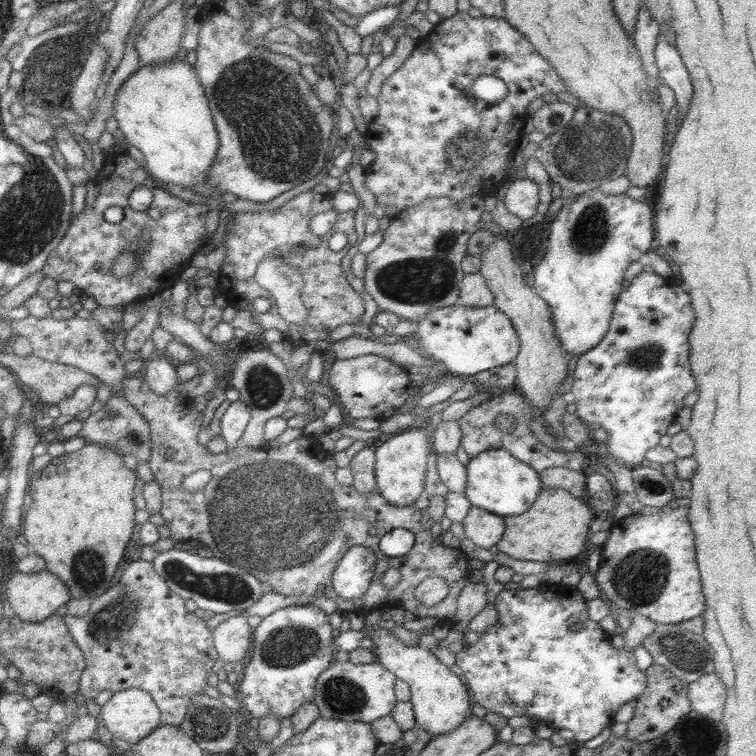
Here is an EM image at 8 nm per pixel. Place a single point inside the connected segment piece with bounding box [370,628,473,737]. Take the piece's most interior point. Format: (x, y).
(441, 701)

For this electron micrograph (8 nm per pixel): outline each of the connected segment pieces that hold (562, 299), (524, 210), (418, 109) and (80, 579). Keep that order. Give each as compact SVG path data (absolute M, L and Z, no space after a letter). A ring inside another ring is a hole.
M592 189L565 201L551 222L549 246L534 270L533 288L549 304L561 347L571 356L594 348L609 331L624 272L654 242L654 214L645 201Z
M527 177L514 181L503 196L508 212L521 218L524 222L533 220L538 216L536 211L538 198L540 198L538 188L538 184Z
M466 11L444 19L430 35L420 38L402 67L386 78L381 87L378 114L366 125L364 134L370 149L376 153L376 159L367 167L365 187L375 196L381 211L396 210L394 217L428 198L447 196L460 202L470 196L485 199L495 194L509 180L508 163L520 148L523 125L530 117L528 105L547 93L568 92L552 65L505 18L472 18ZM483 74L496 76L506 83L508 96L496 106L472 94L474 81Z
M90 442L77 452L52 458L44 470L31 473L29 494L34 502L23 519L24 536L31 551L44 558L48 572L66 584L72 599L91 598L92 602L113 586L112 578L137 524L134 505L136 480L137 474L125 466L121 453L106 445Z

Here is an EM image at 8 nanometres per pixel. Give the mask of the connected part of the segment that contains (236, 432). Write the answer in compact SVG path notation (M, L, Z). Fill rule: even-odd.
M235 400L221 417L222 433L220 435L226 444L228 450L236 450L241 442L249 420L251 419L250 407L242 400Z

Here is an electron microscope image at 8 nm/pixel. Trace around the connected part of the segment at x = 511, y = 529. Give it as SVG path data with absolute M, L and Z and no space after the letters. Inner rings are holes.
M560 488L542 489L538 498L520 516L504 517L505 531L495 544L500 552L520 560L536 562L573 561L585 550L586 538L590 532L590 522L597 516L583 498L576 498L567 490Z

